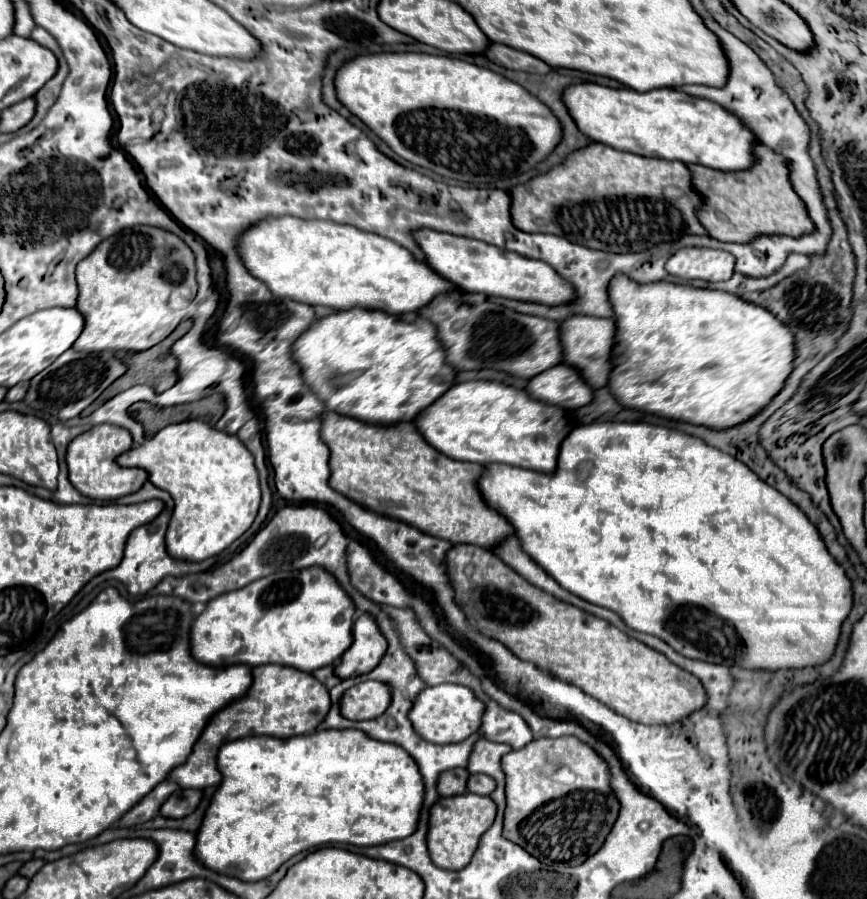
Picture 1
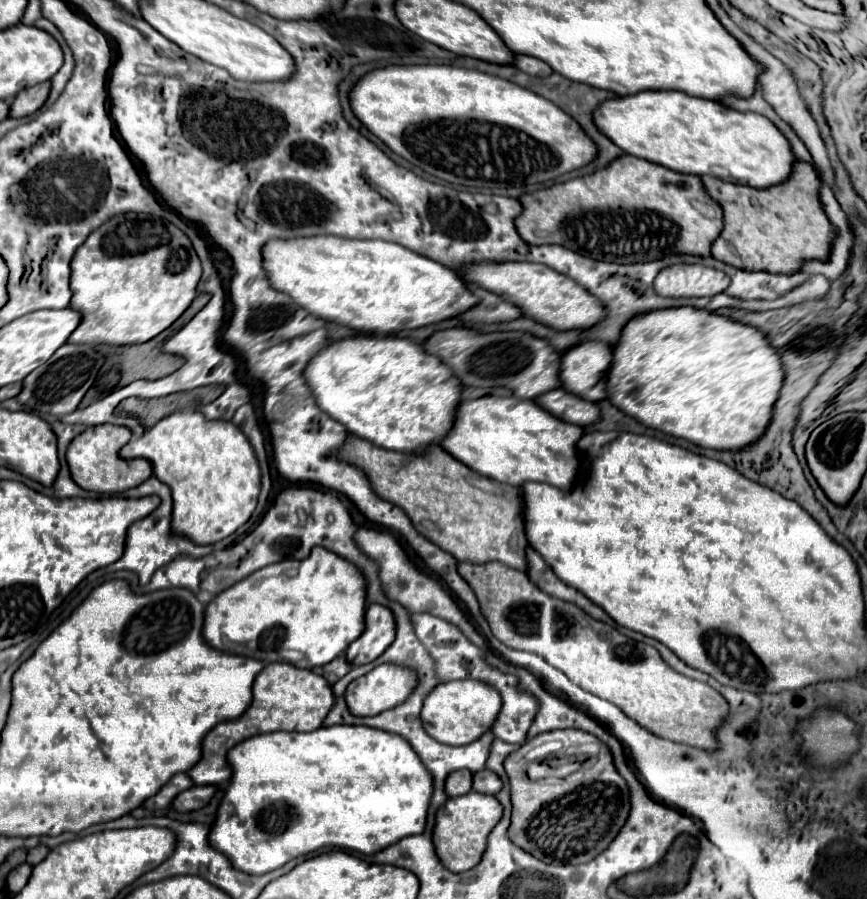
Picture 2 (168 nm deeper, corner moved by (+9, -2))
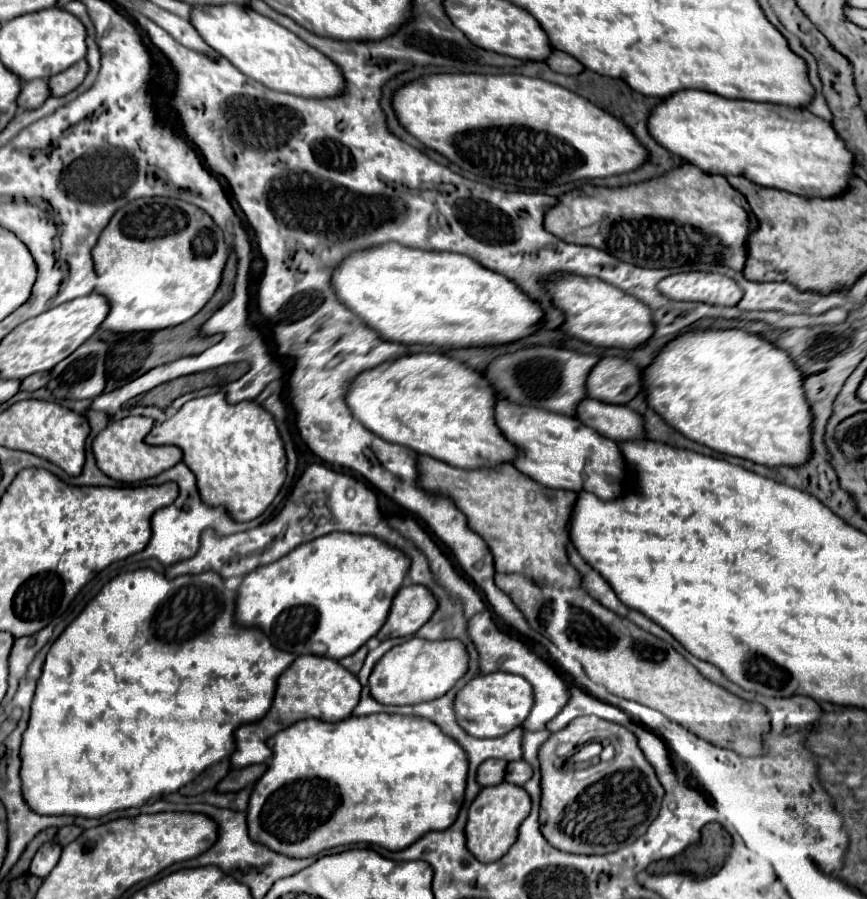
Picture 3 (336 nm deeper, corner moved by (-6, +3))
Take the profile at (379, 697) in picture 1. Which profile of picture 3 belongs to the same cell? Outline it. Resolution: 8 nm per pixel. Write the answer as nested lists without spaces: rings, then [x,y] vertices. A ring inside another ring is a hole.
[[[412,637],[388,653],[374,665],[370,675],[370,693],[382,705],[414,705],[442,697],[458,679],[468,671],[468,651],[462,641],[456,639],[420,639]]]

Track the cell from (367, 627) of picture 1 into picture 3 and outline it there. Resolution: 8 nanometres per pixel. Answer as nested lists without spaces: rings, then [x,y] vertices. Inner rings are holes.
[[[404,585],[392,601],[390,615],[380,633],[412,637],[436,611],[436,597],[424,585]]]

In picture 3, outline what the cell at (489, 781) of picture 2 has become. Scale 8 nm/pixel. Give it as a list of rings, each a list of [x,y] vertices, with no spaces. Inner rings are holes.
[[[520,759],[520,761],[512,761],[512,763],[508,765],[506,781],[516,783],[516,785],[524,785],[530,777],[532,777],[532,767],[530,767],[524,759]]]

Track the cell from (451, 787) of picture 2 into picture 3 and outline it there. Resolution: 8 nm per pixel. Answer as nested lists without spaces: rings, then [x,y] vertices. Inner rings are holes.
[[[488,759],[488,761],[484,761],[480,765],[480,769],[478,769],[478,783],[482,787],[498,785],[500,781],[504,781],[506,765],[508,765],[508,761],[504,761],[504,759]]]

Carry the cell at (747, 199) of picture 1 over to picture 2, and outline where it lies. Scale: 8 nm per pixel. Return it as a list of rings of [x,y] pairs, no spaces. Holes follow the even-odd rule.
[[[795,162],[789,178],[769,188],[749,188],[713,176],[703,176],[701,182],[709,196],[723,208],[725,226],[711,246],[711,254],[717,260],[743,270],[795,272],[807,258],[827,258],[833,242],[833,226],[817,198],[817,172],[807,162]]]

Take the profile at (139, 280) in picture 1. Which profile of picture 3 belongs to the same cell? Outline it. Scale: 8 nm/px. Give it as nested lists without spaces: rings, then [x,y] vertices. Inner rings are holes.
[[[142,197],[114,213],[92,249],[92,259],[98,275],[94,291],[106,295],[110,301],[108,319],[104,319],[100,329],[114,333],[158,331],[188,321],[210,301],[222,279],[228,245],[224,241],[224,231],[206,211],[200,211],[200,207],[172,197]]]

